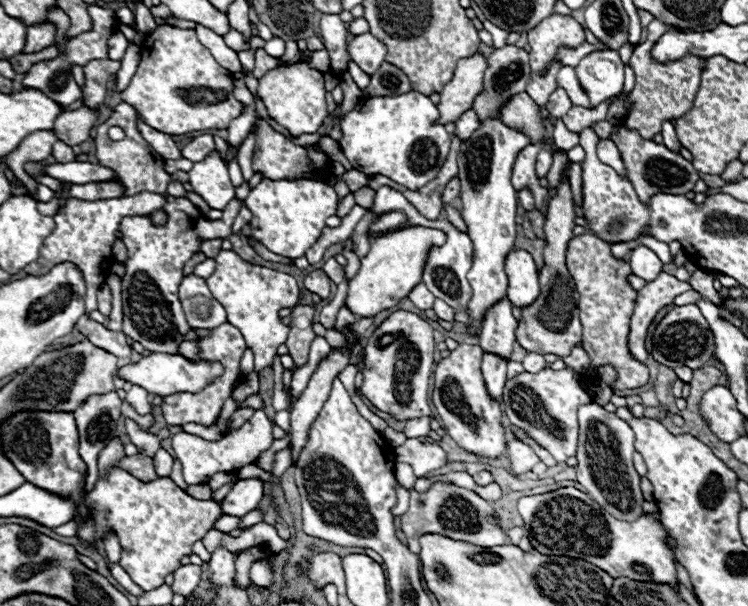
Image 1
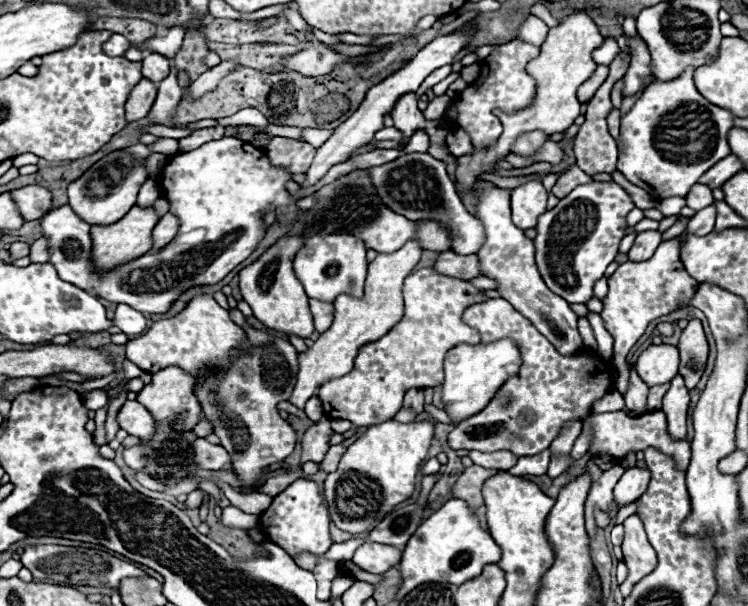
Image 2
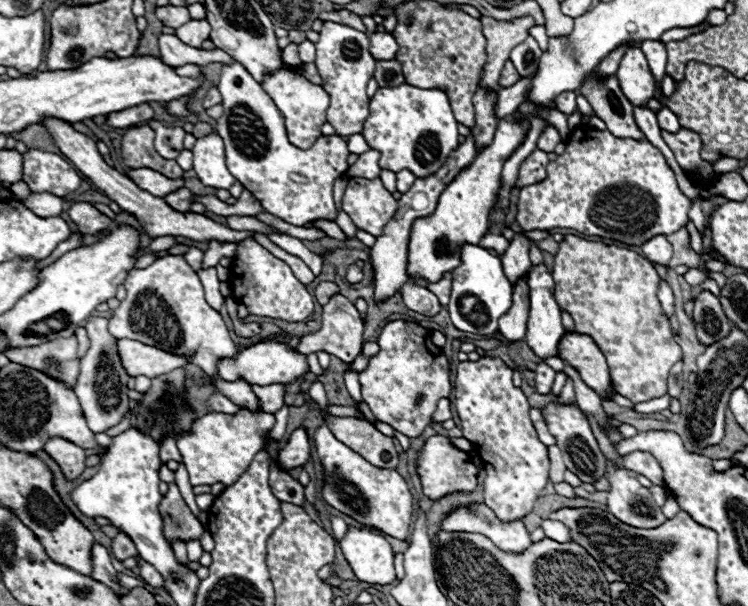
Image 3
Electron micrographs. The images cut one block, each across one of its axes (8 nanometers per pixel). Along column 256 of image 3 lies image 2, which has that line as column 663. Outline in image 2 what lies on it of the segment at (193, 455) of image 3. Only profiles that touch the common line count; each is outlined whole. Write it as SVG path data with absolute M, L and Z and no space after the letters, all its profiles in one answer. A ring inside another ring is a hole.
M624 410L618 412L604 412L604 414L594 414L592 416L592 424L594 424L594 440L590 444L590 452L596 456L598 452L608 452L612 458L622 458L628 452L638 452L638 450L646 450L648 446L656 446L660 448L664 454L672 456L676 460L676 466L684 470L684 466L689 466L691 456L691 445L689 440L682 442L674 442L668 436L666 430L666 416L662 412L656 414L642 414L638 418L630 418L624 414Z

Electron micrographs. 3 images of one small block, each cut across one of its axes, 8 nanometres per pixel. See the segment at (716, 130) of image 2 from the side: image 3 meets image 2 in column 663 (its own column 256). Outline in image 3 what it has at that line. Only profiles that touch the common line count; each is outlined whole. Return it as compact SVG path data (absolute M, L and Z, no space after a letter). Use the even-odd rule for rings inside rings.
M238 62L224 66L220 80L218 80L218 90L222 94L222 106L224 106L224 114L222 118L216 120L216 134L224 140L226 146L226 164L228 170L232 172L232 176L254 194L254 198L262 204L262 208L268 214L274 214L278 218L282 218L288 224L294 226L308 226L310 222L318 220L318 218L326 218L326 220L334 220L338 214L338 208L334 204L332 198L332 186L334 180L340 178L346 170L348 170L348 146L340 136L320 136L312 148L302 150L296 148L288 142L286 136L286 128L284 128L284 116L280 114L280 110L274 106L272 98L262 90L262 86L248 74L248 70L244 70L244 66L240 66ZM234 108L246 108L250 112L248 120L230 120L234 114Z

